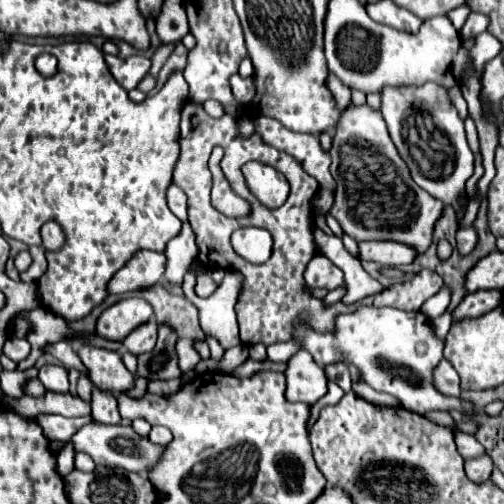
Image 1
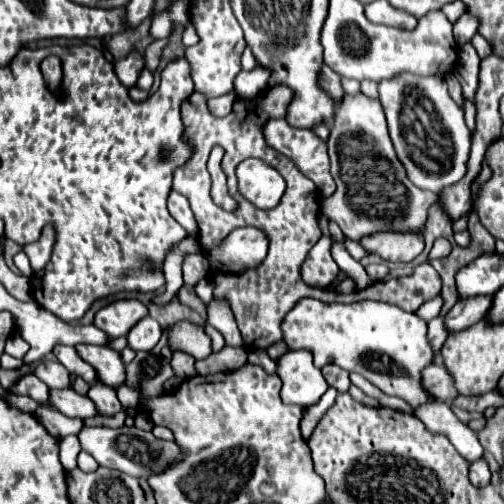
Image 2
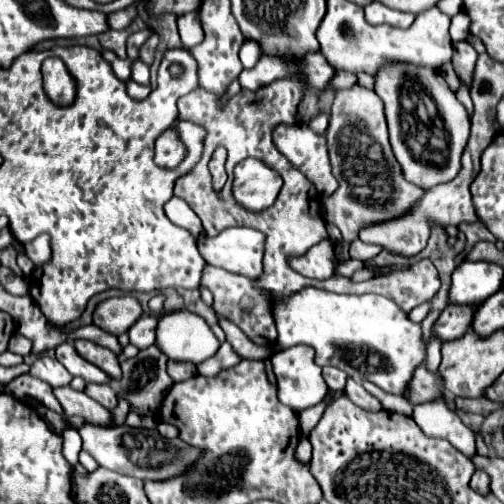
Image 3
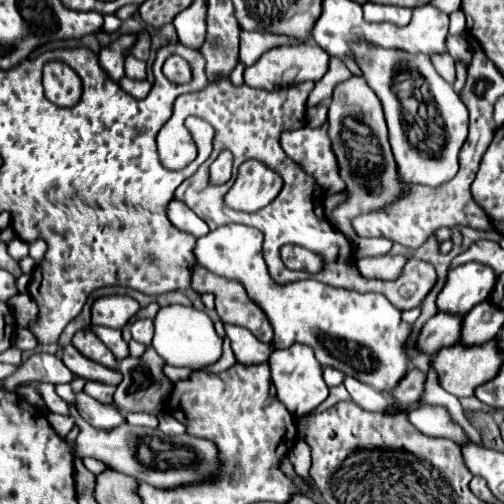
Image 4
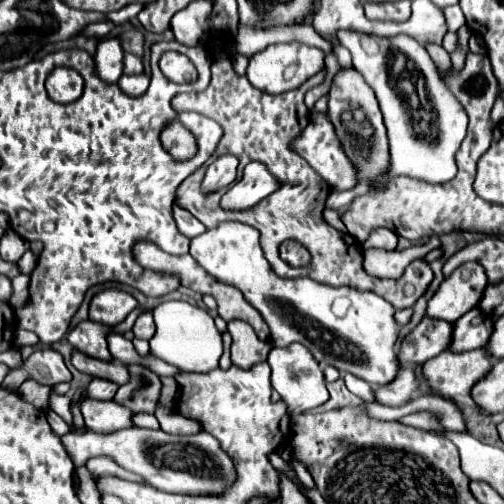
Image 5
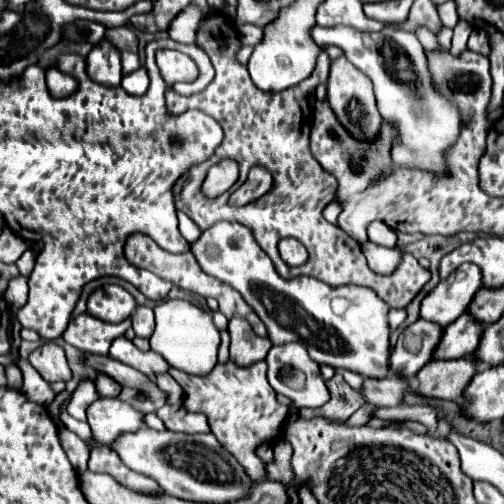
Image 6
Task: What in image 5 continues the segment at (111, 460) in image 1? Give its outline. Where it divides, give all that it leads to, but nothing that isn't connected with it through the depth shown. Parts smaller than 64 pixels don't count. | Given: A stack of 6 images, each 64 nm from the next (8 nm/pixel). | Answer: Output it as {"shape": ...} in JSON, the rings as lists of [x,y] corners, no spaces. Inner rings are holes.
{"shape":[[[124,428],[112,434],[98,434],[86,430],[82,434],[68,432],[62,436],[64,446],[74,462],[74,466],[84,466],[92,456],[108,456],[124,470],[130,470],[144,478],[150,486],[162,492],[180,492],[180,494],[218,494],[228,484],[236,480],[236,470],[228,454],[220,448],[218,440],[206,432],[190,434],[190,436],[172,436],[162,430],[150,428]]]}

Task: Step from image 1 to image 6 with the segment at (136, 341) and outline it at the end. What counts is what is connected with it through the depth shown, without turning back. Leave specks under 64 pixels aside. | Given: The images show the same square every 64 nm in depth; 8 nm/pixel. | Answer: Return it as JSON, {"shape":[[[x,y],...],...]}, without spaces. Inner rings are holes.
{"shape":[[[138,306],[136,312],[132,314],[132,328],[136,336],[140,338],[150,338],[154,332],[154,312],[148,306]]]}

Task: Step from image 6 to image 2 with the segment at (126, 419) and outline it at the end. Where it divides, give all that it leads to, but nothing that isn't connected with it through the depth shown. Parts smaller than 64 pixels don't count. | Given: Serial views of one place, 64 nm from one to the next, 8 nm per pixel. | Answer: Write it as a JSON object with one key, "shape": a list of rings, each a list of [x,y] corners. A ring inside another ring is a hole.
{"shape":[[[72,388],[50,390],[48,402],[54,410],[62,412],[68,418],[92,418],[92,416],[96,416],[96,406],[92,404],[92,400],[88,400],[88,396],[74,392]]]}

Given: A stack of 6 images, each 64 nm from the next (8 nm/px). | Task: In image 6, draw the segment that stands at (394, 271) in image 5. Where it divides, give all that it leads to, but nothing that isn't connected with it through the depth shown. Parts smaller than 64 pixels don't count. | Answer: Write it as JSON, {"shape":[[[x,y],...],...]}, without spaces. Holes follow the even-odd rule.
{"shape":[[[364,242],[362,252],[368,260],[368,268],[372,272],[384,274],[384,276],[394,274],[394,270],[402,262],[402,256],[406,254],[406,250],[402,250],[402,248],[384,248],[384,246],[378,246],[372,242]]]}

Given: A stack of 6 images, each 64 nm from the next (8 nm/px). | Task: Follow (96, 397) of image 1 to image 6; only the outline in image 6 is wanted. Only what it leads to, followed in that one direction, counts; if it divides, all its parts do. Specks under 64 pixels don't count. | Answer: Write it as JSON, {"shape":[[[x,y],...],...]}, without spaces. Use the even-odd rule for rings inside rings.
{"shape":[[[98,374],[94,384],[96,384],[96,392],[100,398],[116,398],[122,390],[122,386],[116,384],[116,380],[112,380],[110,376],[104,376],[104,374]]]}

